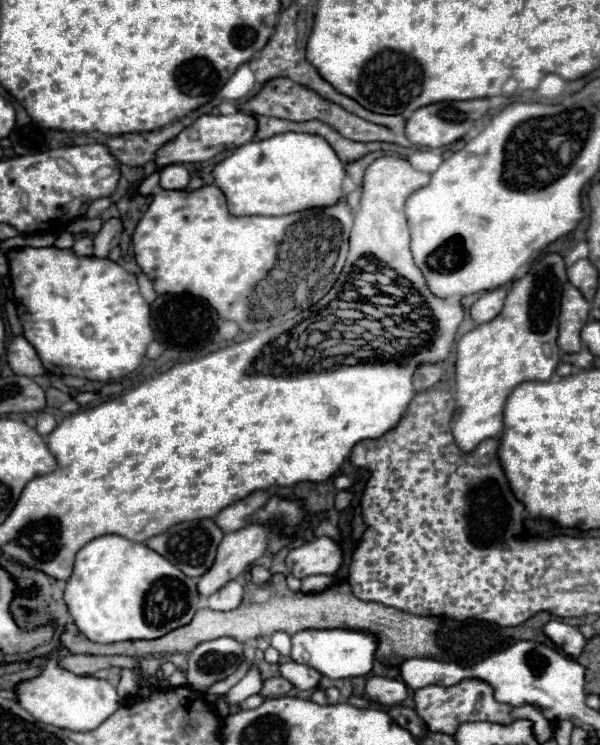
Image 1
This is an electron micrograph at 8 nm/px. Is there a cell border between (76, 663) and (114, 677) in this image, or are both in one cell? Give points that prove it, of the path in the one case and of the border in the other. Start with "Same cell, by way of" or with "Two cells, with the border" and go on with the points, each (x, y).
Two cells, with the border (90, 675), (91, 673), (97, 672), (98, 670), (113, 667), (118, 667), (121, 669)

